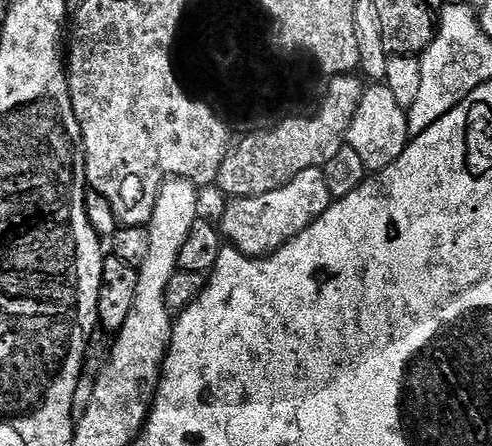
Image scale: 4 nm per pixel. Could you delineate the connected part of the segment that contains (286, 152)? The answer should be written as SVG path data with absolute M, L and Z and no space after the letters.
M356 75L338 76L329 85L327 94L321 101L317 112L313 115L301 115L293 119L284 120L279 124L266 127L266 132L253 132L241 145L234 147L230 151L228 158L223 162L223 166L219 170L215 184L226 192L226 197L238 200L239 198L251 198L259 194L271 194L271 190L279 190L287 182L291 182L299 174L303 174L303 170L311 170L312 168L324 169L327 162L331 162L331 158L335 158L335 154L339 154L341 148L346 147L347 137L349 135L349 127L355 118L355 110L361 101L361 95L366 90L364 83L357 81Z

